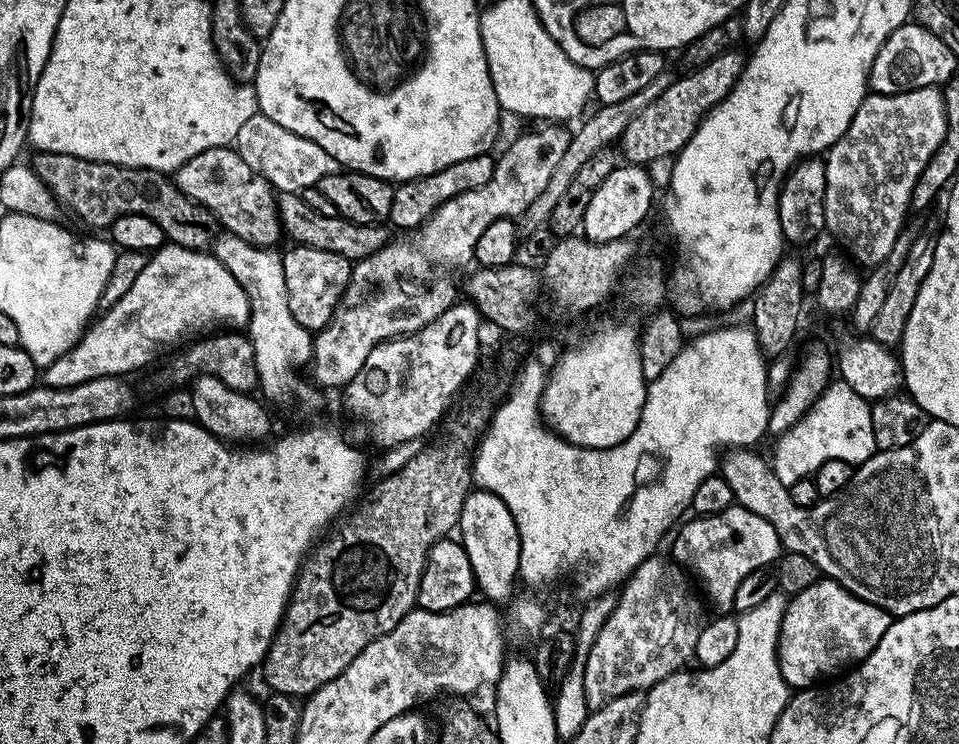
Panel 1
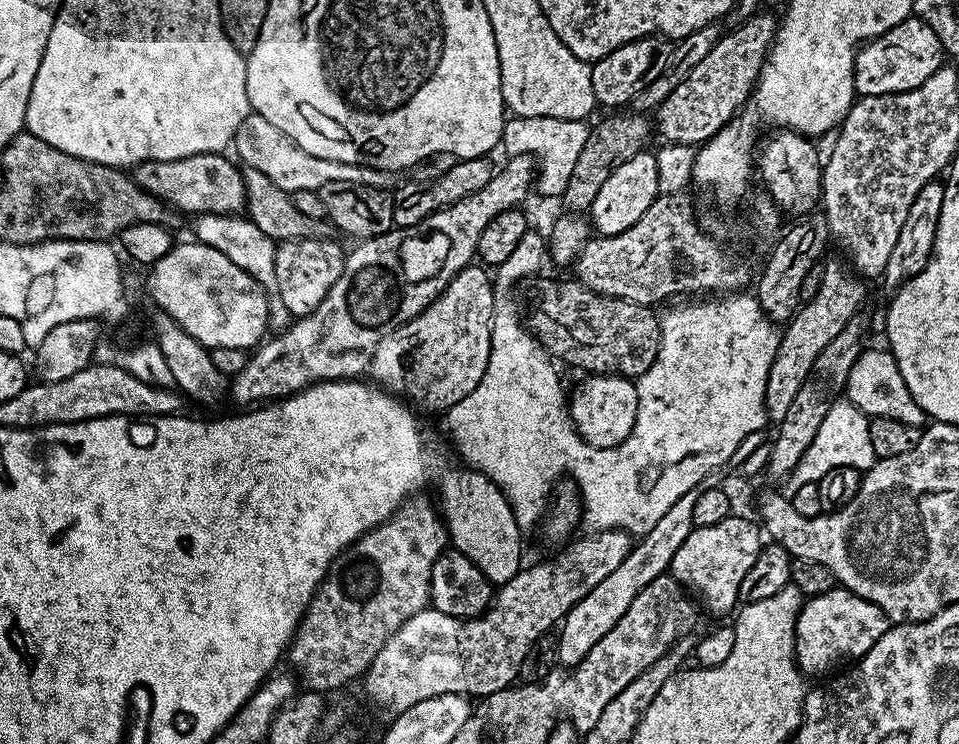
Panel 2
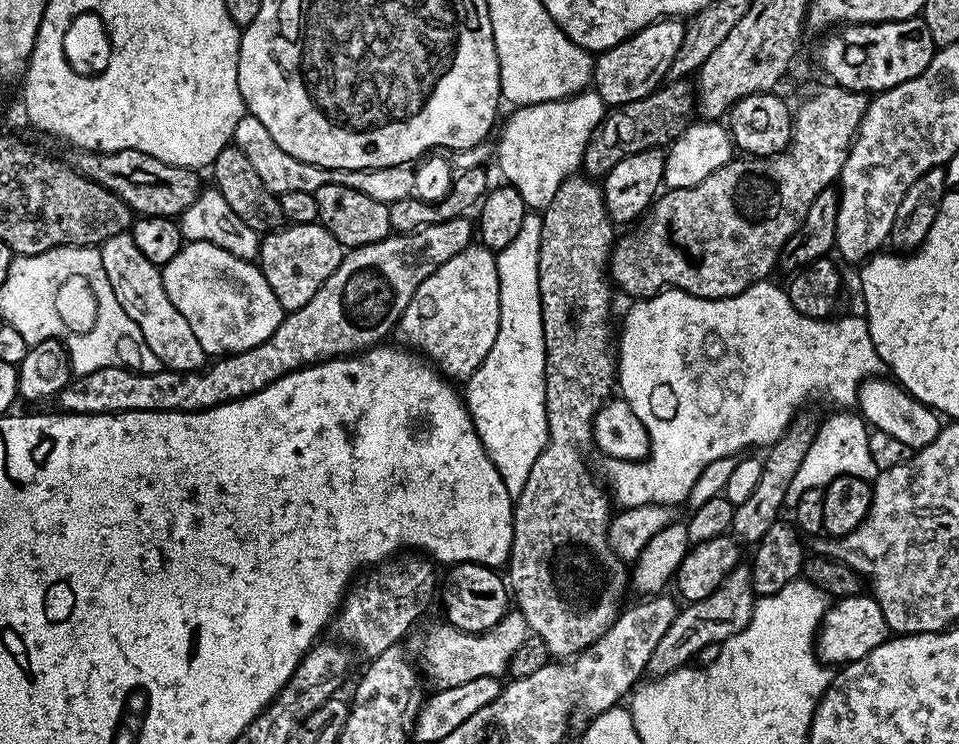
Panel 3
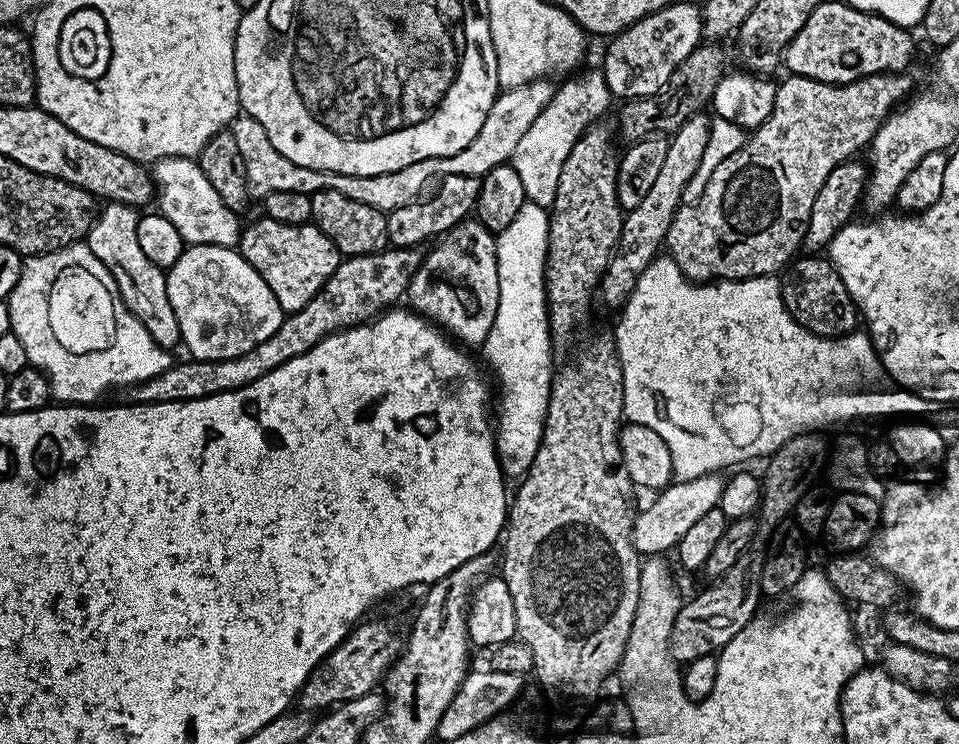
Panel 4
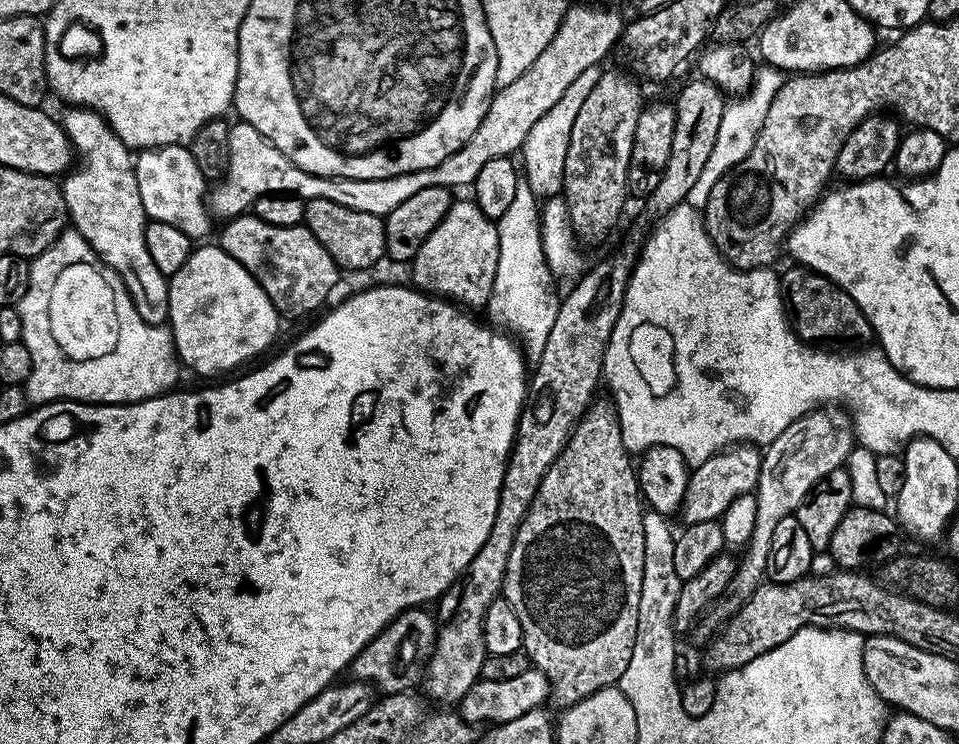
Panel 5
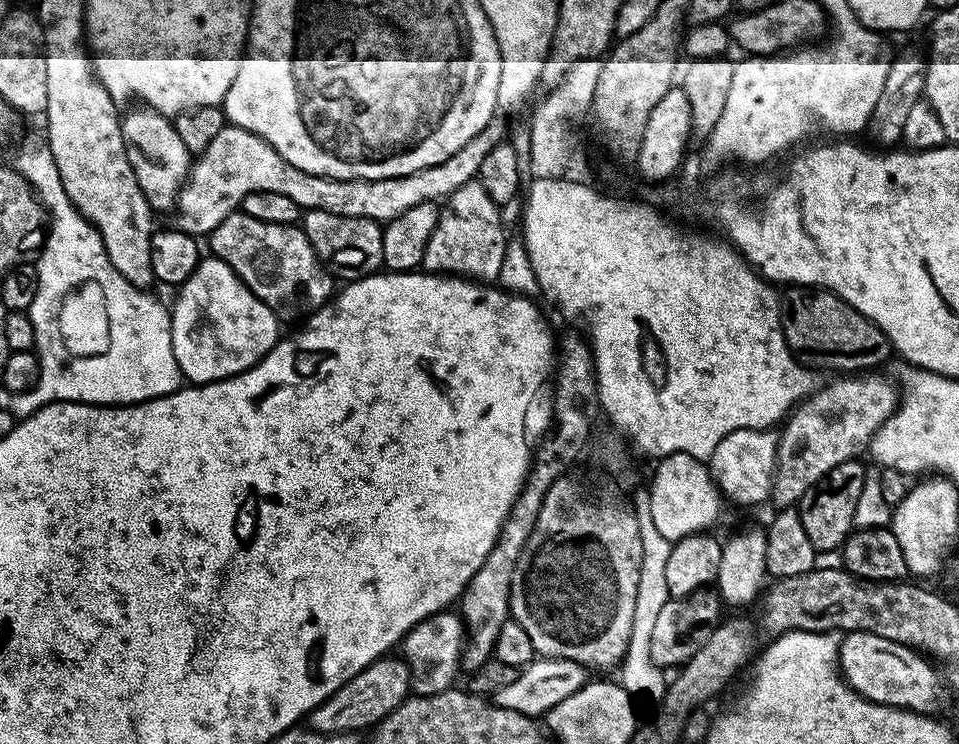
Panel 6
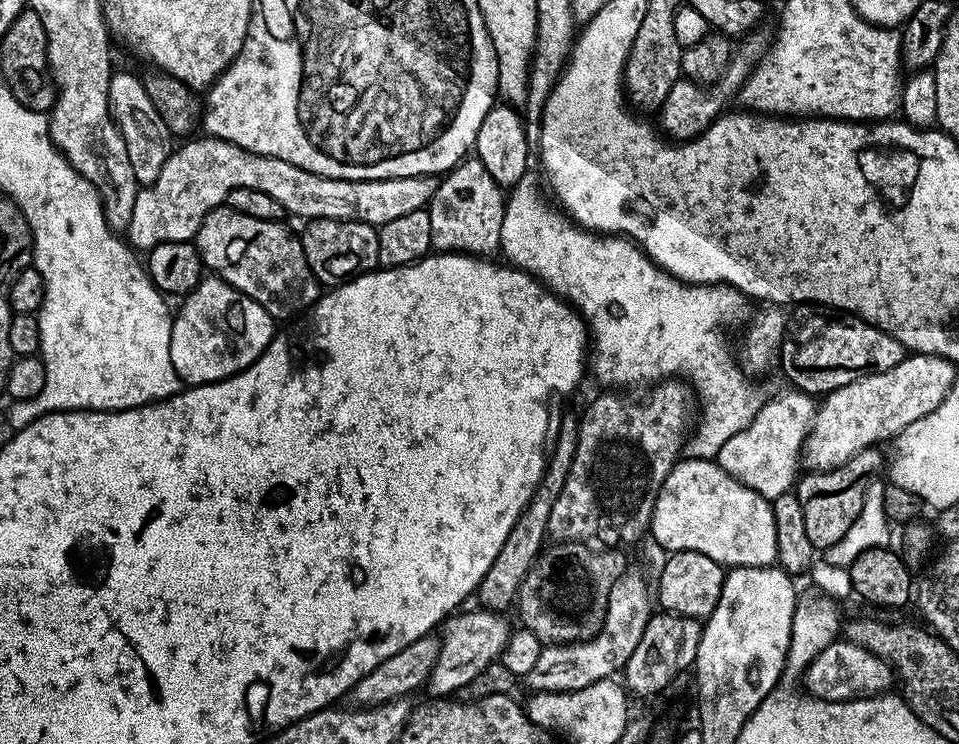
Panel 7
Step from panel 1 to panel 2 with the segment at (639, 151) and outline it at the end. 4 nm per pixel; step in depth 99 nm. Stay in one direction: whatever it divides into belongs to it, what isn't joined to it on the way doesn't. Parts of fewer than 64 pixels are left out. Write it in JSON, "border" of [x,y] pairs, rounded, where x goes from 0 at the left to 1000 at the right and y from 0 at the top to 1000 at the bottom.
{"border":[[[794,13],[788,17],[786,24],[782,24],[782,30],[756,42],[745,62],[745,67],[740,67],[740,73],[736,73],[736,78],[732,78],[732,83],[728,83],[728,89],[724,89],[724,94],[719,94],[719,99],[715,99],[715,110],[709,112],[699,125],[699,132],[694,132],[694,137],[690,137],[690,142],[684,147],[682,152],[683,181],[685,184],[688,181],[690,185],[688,188],[693,195],[729,196],[740,185],[745,185],[745,180],[749,180],[749,175],[756,172],[779,140],[780,132],[788,116],[788,108],[792,102],[797,82],[801,78],[801,66],[805,63],[805,56],[809,51],[810,36],[810,23],[808,20],[805,23],[800,13]]]}

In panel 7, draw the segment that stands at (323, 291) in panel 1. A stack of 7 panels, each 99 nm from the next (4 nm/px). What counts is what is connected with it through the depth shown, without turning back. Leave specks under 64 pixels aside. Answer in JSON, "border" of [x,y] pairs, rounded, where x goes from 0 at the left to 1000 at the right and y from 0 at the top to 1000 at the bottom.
{"border":[[[237,277],[219,282],[215,293],[211,293],[211,304],[202,324],[204,335],[209,339],[210,356],[220,370],[229,372],[252,395],[268,403],[285,427],[304,425],[316,414],[324,415],[336,397],[336,384],[323,363],[323,352],[319,352],[319,341],[315,336],[312,316],[308,310],[304,313],[298,302],[299,300],[290,296],[261,293],[257,288],[248,288]]]}

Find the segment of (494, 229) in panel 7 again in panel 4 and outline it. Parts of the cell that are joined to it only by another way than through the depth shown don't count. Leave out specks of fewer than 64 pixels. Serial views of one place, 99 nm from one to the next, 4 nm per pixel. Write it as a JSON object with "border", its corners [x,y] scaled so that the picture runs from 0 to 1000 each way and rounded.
{"border":[[[484,296],[454,324],[455,335],[441,345],[437,363],[425,380],[424,407],[481,464],[503,464],[515,438],[520,409],[517,321],[499,296]]]}

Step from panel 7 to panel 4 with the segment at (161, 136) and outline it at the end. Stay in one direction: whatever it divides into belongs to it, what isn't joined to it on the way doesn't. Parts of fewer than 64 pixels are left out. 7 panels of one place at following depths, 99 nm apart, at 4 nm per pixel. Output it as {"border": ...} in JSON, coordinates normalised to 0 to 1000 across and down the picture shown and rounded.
{"border":[[[178,210],[172,215],[162,216],[161,242],[165,249],[166,289],[177,293],[190,315],[193,329],[214,328],[228,333],[246,333],[252,310],[251,292],[227,266],[227,255],[219,250],[215,234],[211,234],[208,219],[194,210]]]}

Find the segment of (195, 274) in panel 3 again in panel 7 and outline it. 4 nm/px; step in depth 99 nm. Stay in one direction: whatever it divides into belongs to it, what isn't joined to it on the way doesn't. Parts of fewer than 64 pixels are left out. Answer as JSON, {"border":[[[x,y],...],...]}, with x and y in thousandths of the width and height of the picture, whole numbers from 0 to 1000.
{"border":[[[227,371],[210,375],[202,391],[191,399],[177,449],[177,487],[193,517],[223,516],[261,493],[286,456],[286,427],[268,403],[252,395]]]}

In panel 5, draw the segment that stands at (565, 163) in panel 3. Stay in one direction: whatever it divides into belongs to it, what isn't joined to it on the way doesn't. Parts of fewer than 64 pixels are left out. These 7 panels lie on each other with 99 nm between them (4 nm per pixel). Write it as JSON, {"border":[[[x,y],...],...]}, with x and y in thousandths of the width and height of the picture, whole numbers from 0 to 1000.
{"border":[[[627,87],[609,95],[595,112],[594,120],[587,128],[586,137],[592,140],[592,152],[588,155],[587,144],[577,145],[554,171],[553,180],[546,188],[542,207],[547,212],[547,239],[560,267],[571,269],[581,265],[587,257],[589,212],[594,191],[593,177],[596,173],[596,163],[602,157],[607,137],[611,134],[611,128],[615,126],[623,114],[629,95]]]}

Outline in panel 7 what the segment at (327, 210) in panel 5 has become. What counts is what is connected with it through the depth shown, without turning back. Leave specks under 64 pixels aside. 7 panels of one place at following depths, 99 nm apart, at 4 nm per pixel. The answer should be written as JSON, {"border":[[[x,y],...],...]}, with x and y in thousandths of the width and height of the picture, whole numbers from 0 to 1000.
{"border":[[[352,293],[321,296],[318,302],[317,312],[312,313],[315,336],[319,341],[319,352],[323,352],[323,363],[335,384],[360,382],[371,371],[389,364],[395,356],[393,302]]]}

